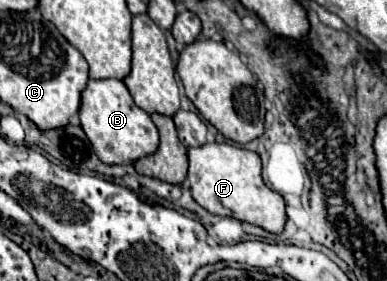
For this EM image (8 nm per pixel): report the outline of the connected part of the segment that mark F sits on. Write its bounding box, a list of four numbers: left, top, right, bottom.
[187,144,287,234]

